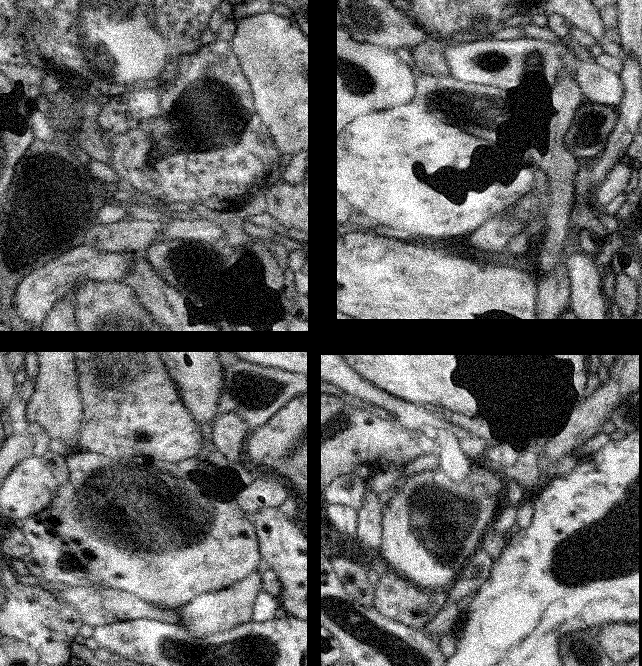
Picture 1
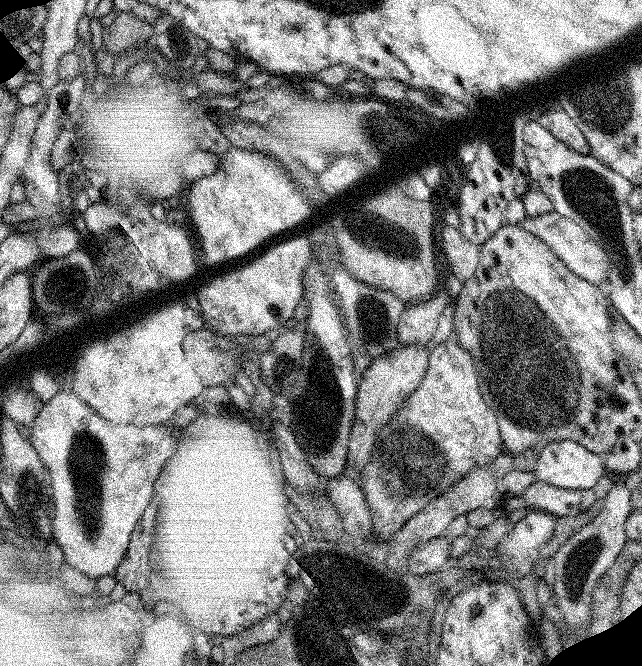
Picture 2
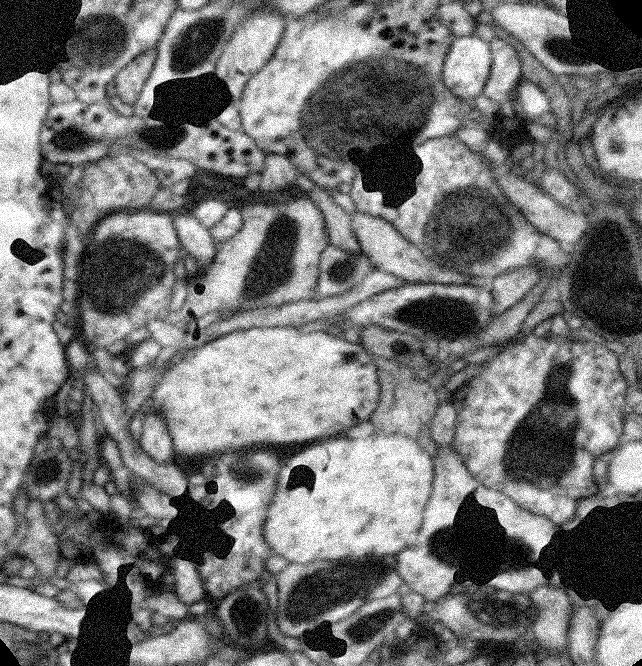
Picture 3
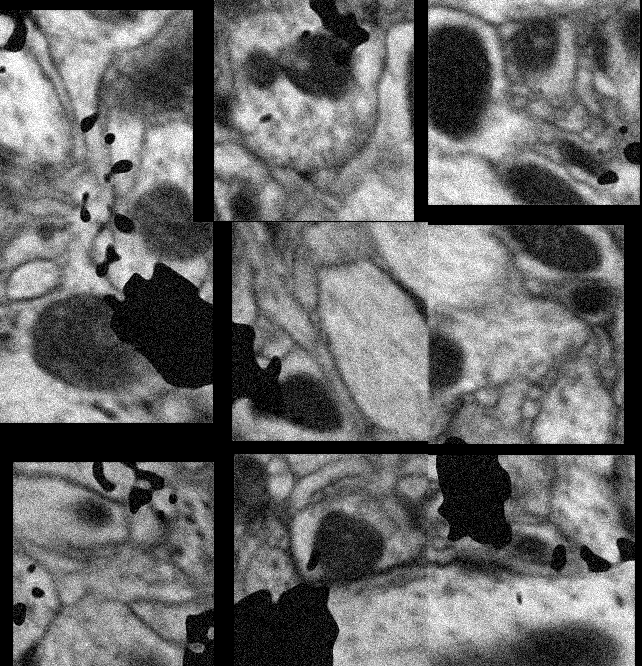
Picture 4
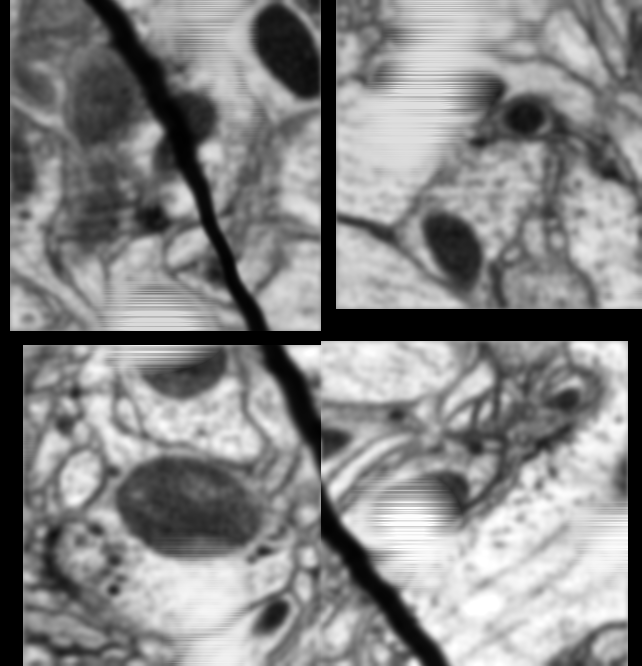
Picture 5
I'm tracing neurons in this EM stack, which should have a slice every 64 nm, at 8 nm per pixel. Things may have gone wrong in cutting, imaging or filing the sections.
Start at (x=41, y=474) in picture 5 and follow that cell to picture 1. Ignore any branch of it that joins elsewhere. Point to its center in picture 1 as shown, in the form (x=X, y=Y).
(x=18, y=447)

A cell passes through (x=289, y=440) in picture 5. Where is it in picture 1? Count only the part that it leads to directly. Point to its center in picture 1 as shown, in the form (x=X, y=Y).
(x=203, y=380)

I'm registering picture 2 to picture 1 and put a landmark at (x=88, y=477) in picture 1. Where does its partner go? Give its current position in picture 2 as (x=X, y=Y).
(x=523, y=422)

